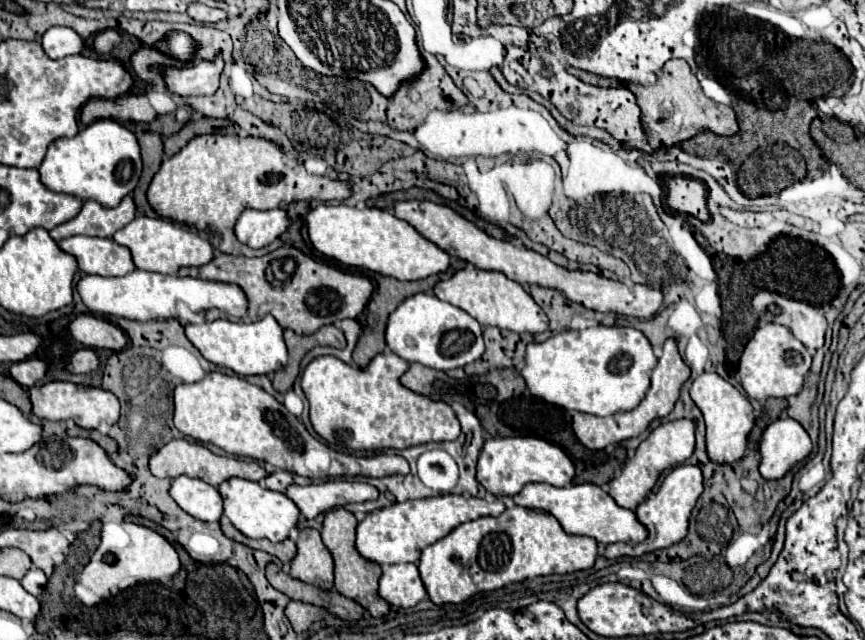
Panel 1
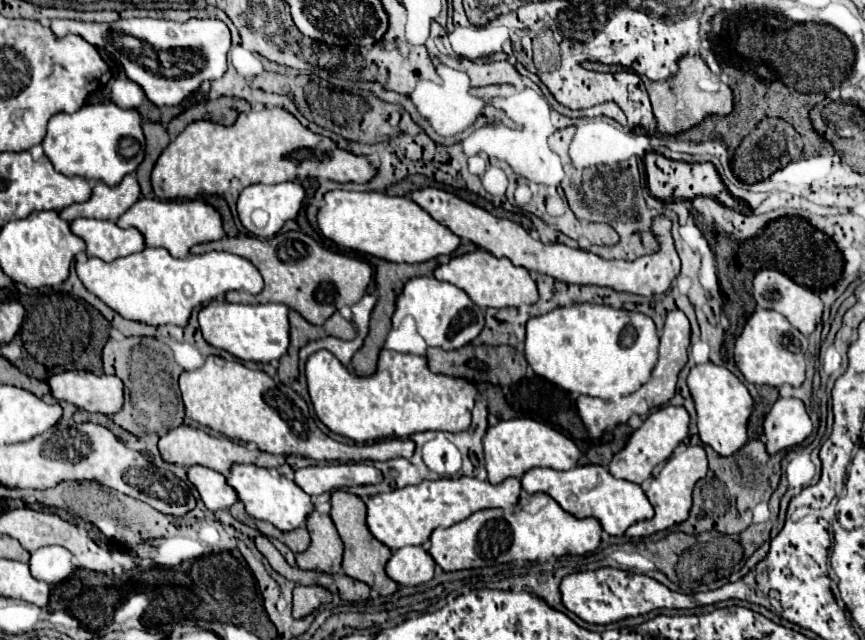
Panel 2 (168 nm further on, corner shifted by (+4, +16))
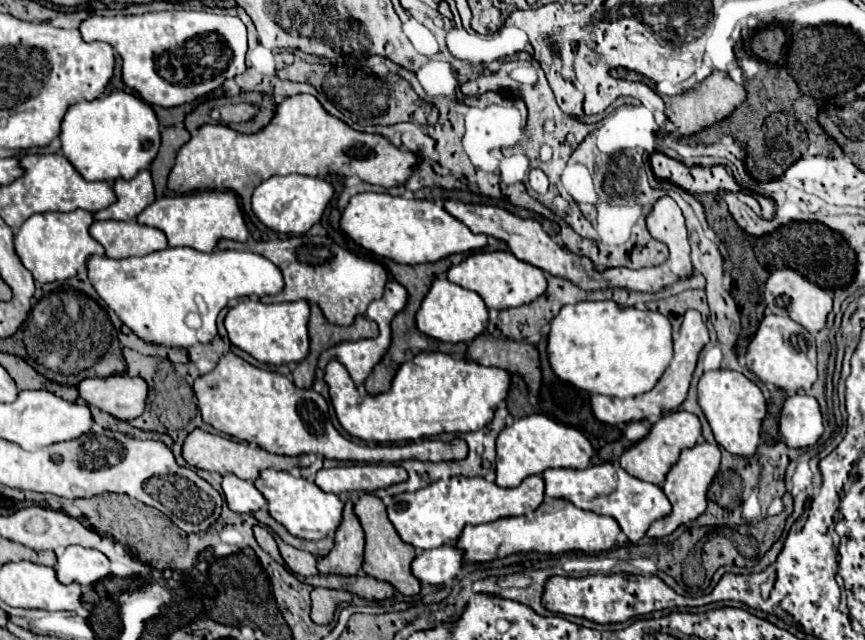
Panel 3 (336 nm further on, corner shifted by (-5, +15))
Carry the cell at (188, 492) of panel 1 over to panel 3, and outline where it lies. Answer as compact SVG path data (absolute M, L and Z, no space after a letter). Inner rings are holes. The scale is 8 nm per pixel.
M223 475L221 481L225 501L235 513L253 513L257 509L265 509L265 499L255 489L253 481L243 481L235 475Z

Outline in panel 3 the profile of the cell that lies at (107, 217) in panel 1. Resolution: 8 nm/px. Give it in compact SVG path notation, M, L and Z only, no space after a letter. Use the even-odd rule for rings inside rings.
M143 169L141 173L137 173L131 181L117 179L113 185L113 191L115 191L117 201L113 205L109 205L107 209L95 211L93 219L129 221L129 219L135 219L147 205L151 205L155 201L149 169Z

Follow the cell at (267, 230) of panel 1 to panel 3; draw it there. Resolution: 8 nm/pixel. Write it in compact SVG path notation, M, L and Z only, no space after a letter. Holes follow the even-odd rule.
M285 175L285 177L271 177L263 181L261 185L255 187L251 207L257 219L277 231L277 233L287 233L287 235L301 235L311 229L311 225L319 223L325 207L329 205L333 197L333 187L315 177L303 177L303 175Z

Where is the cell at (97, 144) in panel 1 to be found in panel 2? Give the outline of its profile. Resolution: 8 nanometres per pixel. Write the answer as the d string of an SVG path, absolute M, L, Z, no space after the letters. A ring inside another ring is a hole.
M114 102L86 104L72 114L60 112L52 116L42 146L56 172L116 186L144 160L142 118L138 110L122 110Z

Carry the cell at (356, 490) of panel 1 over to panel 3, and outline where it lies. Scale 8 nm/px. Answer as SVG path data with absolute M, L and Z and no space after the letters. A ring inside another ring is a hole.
M345 465L333 469L321 469L315 475L315 485L327 493L347 491L377 491L405 479L405 471L399 465Z

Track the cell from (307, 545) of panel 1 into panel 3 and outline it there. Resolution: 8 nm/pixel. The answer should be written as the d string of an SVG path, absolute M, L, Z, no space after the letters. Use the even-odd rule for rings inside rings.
M351 503L343 509L341 525L335 531L335 545L329 551L329 555L321 557L317 561L317 569L323 575L335 573L335 575L357 575L361 571L363 563L363 545L365 535L363 529L351 509Z

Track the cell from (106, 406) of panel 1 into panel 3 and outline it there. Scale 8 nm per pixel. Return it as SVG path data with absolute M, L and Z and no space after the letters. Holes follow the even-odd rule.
M113 375L113 377L93 377L83 379L77 385L79 397L93 407L121 419L131 421L139 417L145 409L147 385L141 377Z

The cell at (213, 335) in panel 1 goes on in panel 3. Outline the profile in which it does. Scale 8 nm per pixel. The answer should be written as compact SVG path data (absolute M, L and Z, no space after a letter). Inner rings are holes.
M249 299L249 301L239 301L235 307L229 309L223 325L227 329L229 341L241 351L249 353L261 363L285 365L285 363L303 361L307 357L307 351L309 351L307 321L309 321L307 301L265 305L257 299Z

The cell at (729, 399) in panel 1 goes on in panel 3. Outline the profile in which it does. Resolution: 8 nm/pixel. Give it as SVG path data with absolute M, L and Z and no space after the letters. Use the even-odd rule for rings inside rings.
M717 369L703 373L697 391L699 391L699 405L713 429L715 441L733 455L751 457L757 451L761 437L761 421L767 413L761 389L755 383L751 383L743 373Z

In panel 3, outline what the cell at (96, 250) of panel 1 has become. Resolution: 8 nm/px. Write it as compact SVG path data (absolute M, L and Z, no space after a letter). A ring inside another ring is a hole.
M93 221L89 233L105 247L105 255L111 259L149 255L167 247L165 233L137 221Z

